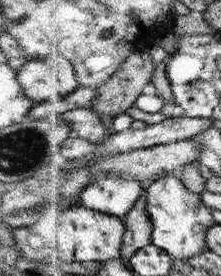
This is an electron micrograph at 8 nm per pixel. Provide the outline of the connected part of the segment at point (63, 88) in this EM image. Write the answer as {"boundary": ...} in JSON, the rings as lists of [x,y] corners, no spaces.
{"boundary":[[[62,54],[29,60],[17,70],[18,82],[33,102],[68,97],[80,86],[74,64]]]}

